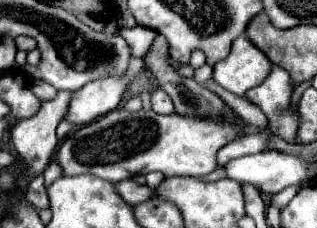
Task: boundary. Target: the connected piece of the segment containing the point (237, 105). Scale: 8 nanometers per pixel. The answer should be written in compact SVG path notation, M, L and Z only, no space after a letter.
M206 80L204 86L206 86L208 90L212 90L212 92L216 92L216 94L218 94L244 122L248 122L252 128L266 128L266 126L268 126L266 116L264 116L252 102L248 102L246 98L240 98L240 96L234 96L232 92L228 92L228 90L222 90L214 80Z

